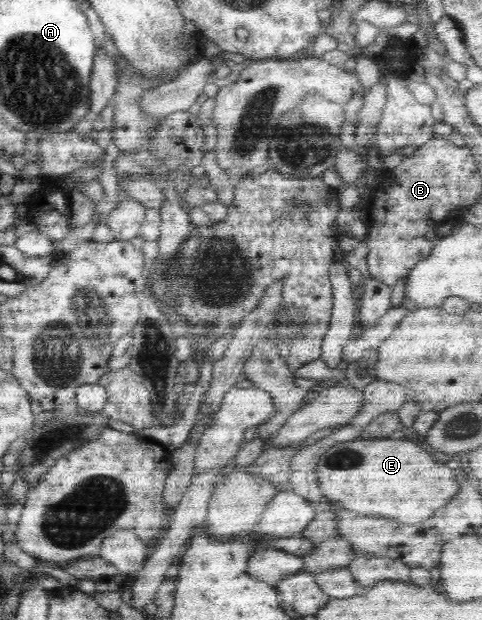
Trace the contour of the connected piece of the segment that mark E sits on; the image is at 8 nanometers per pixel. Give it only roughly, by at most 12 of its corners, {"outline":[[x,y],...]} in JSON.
{"outline":[[353,439],[319,457],[323,496],[363,516],[431,518],[457,469],[421,441]]}

